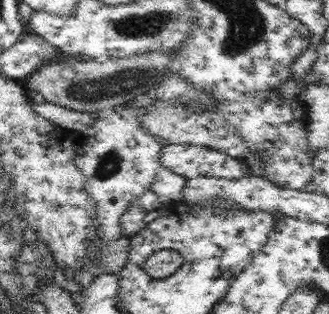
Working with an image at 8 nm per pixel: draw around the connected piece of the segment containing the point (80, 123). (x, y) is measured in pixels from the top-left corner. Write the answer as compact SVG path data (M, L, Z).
M29 98L29 103L33 112L37 112L37 114L48 119L58 127L65 130L74 130L76 133L89 129L93 125L93 121L98 117L96 112L75 111L74 109L61 107L48 101L36 103Z

